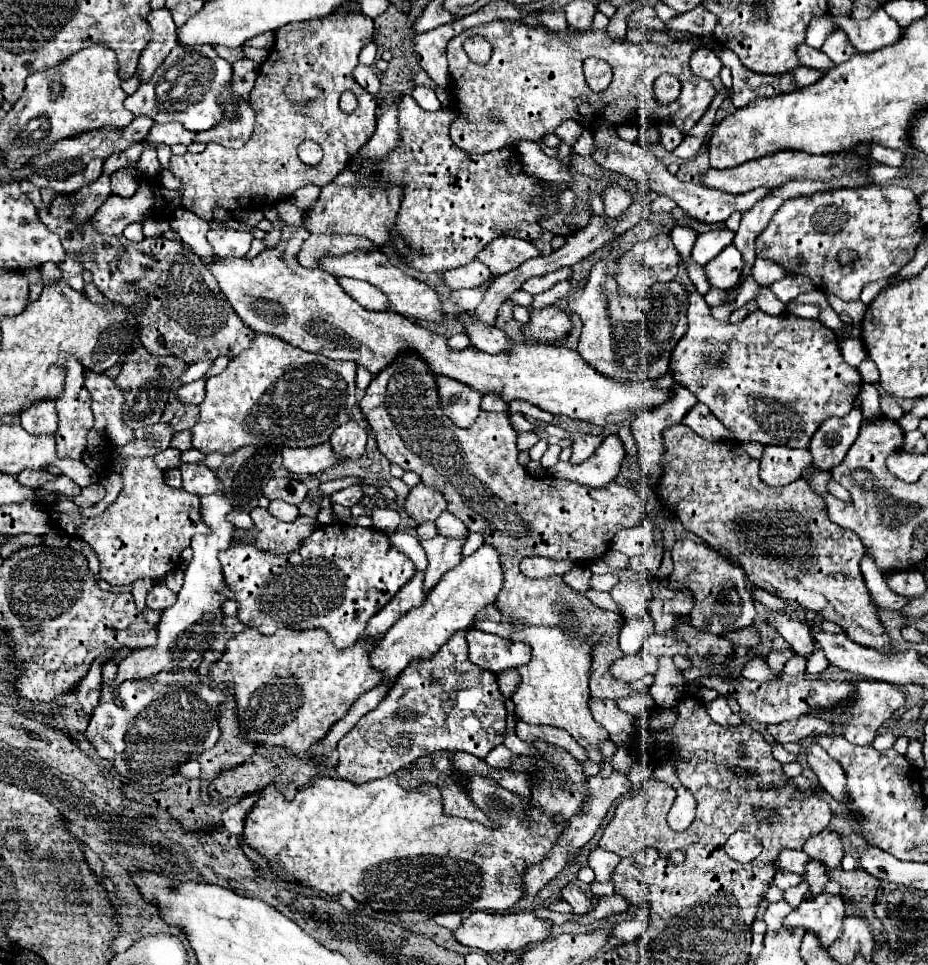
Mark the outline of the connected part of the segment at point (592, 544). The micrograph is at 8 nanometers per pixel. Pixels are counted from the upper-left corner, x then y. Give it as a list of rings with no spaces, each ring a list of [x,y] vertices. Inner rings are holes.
[[[401,352],[387,368],[373,376],[359,408],[369,420],[381,454],[389,458],[391,464],[417,472],[421,482],[437,488],[445,496],[449,512],[463,520],[469,532],[481,532],[485,542],[501,552],[505,584],[495,602],[501,612],[531,624],[557,624],[563,606],[577,608],[577,612],[597,628],[597,648],[593,650],[593,672],[589,680],[591,698],[619,700],[629,696],[635,692],[631,684],[617,682],[617,678],[611,676],[611,664],[625,656],[617,642],[623,616],[595,606],[581,592],[565,584],[561,576],[523,576],[519,564],[529,556],[575,558],[579,562],[599,558],[609,550],[615,532],[641,522],[645,504],[631,488],[615,482],[593,490],[551,476],[533,480],[517,460],[517,432],[507,414],[481,410],[475,424],[463,430],[441,412],[435,380],[437,376],[417,352]]]

